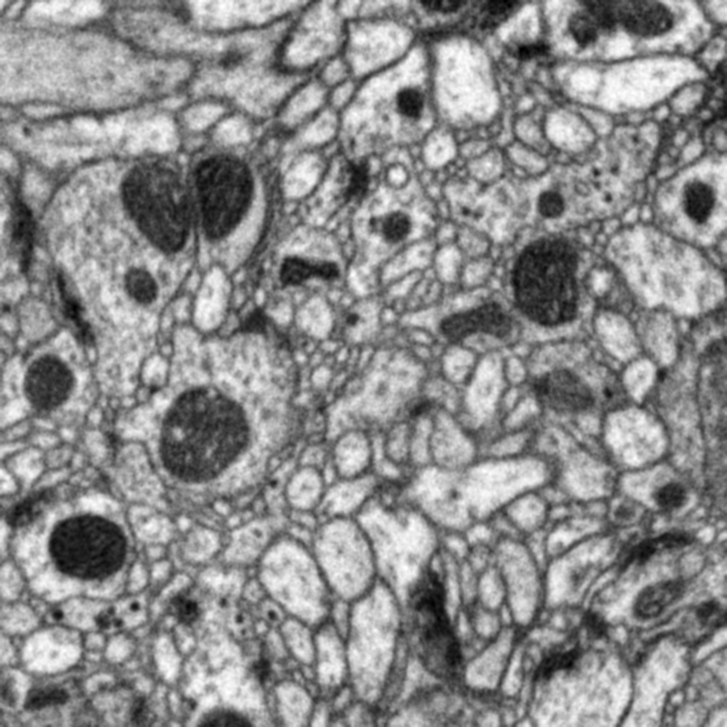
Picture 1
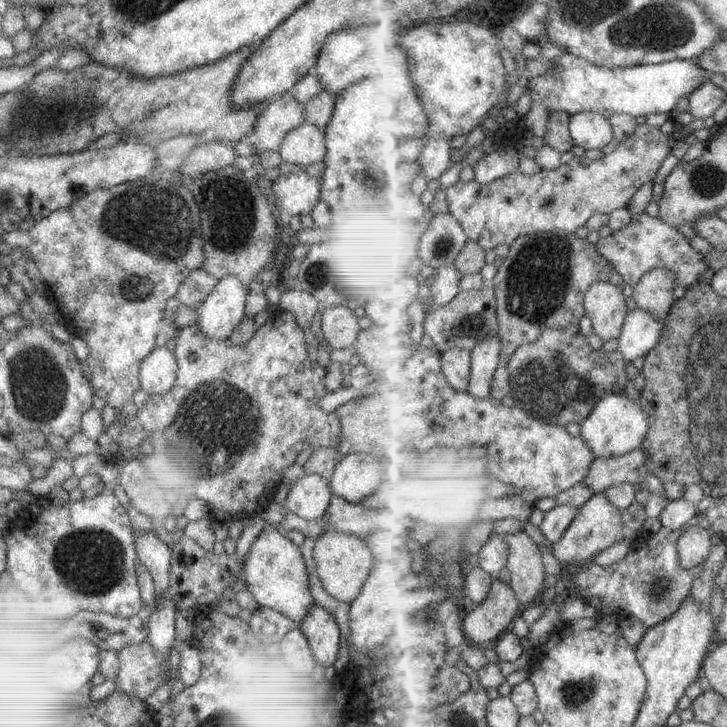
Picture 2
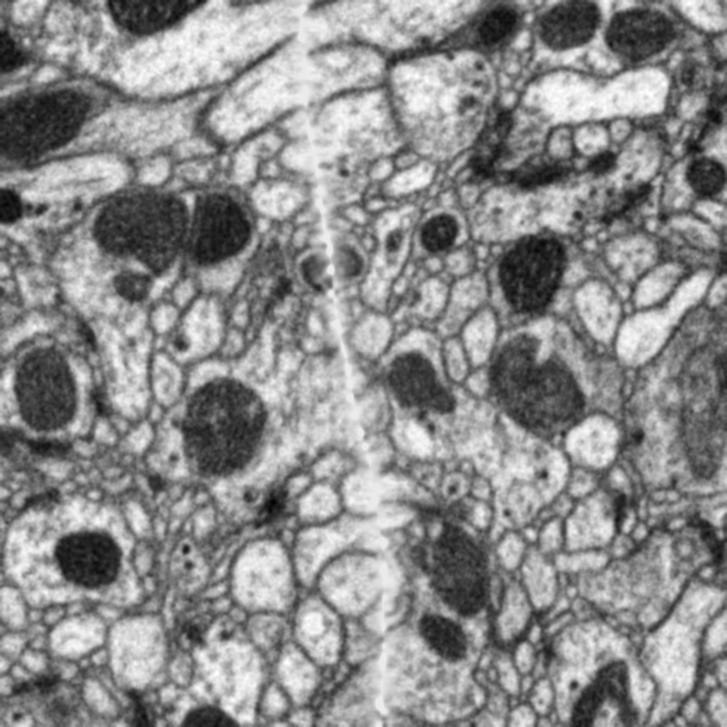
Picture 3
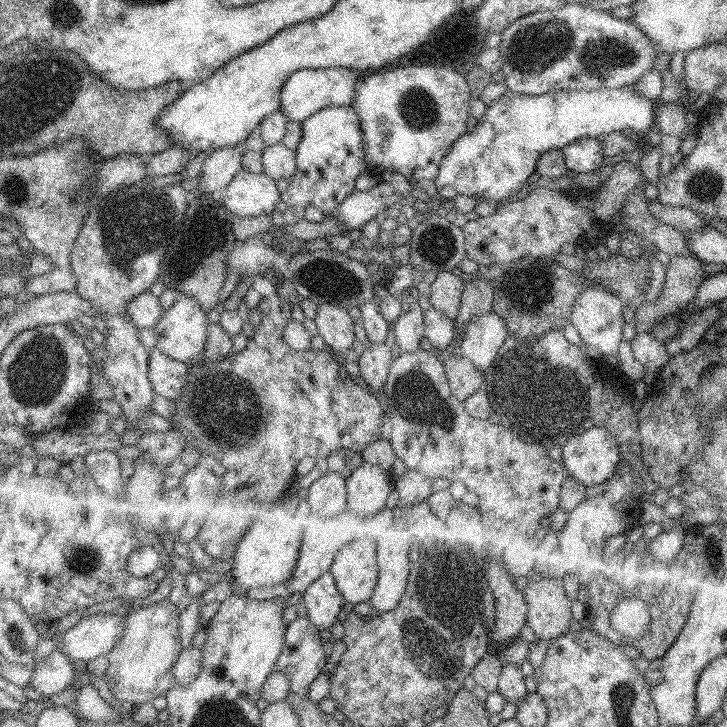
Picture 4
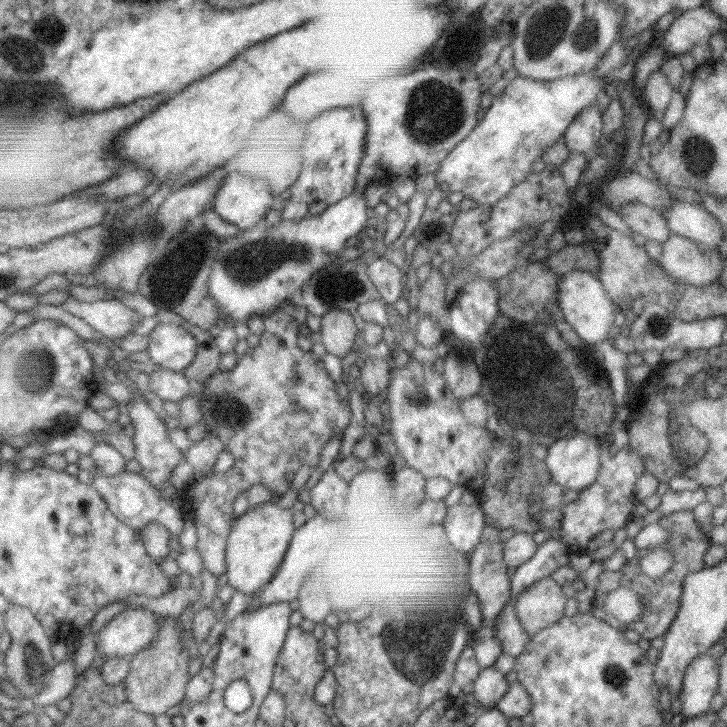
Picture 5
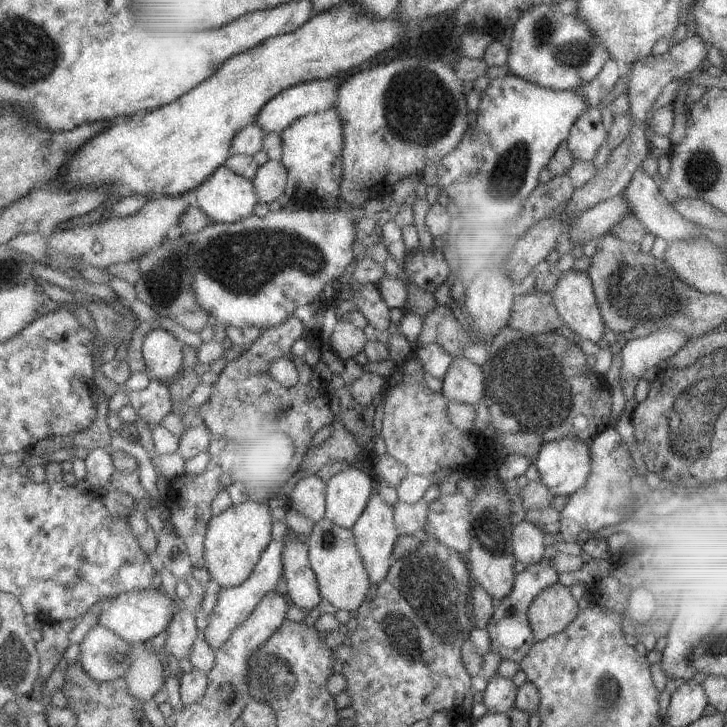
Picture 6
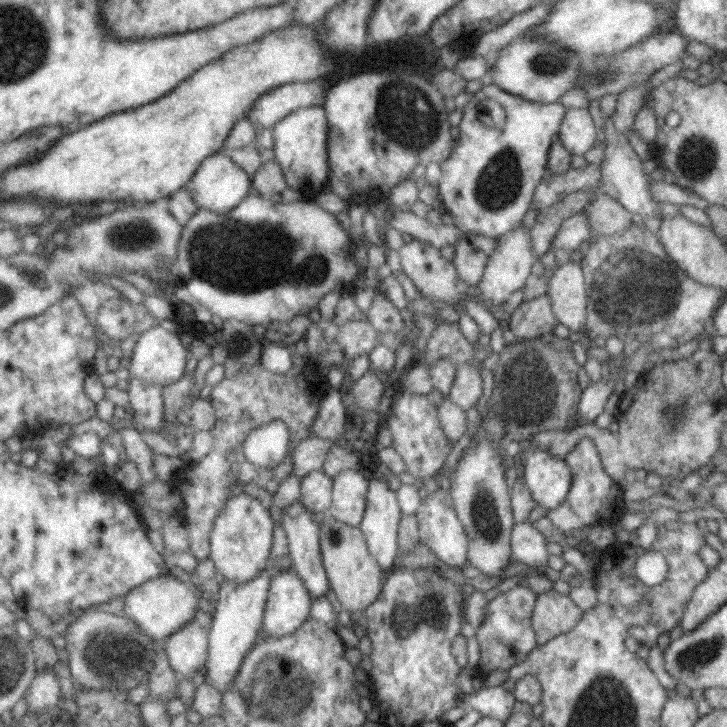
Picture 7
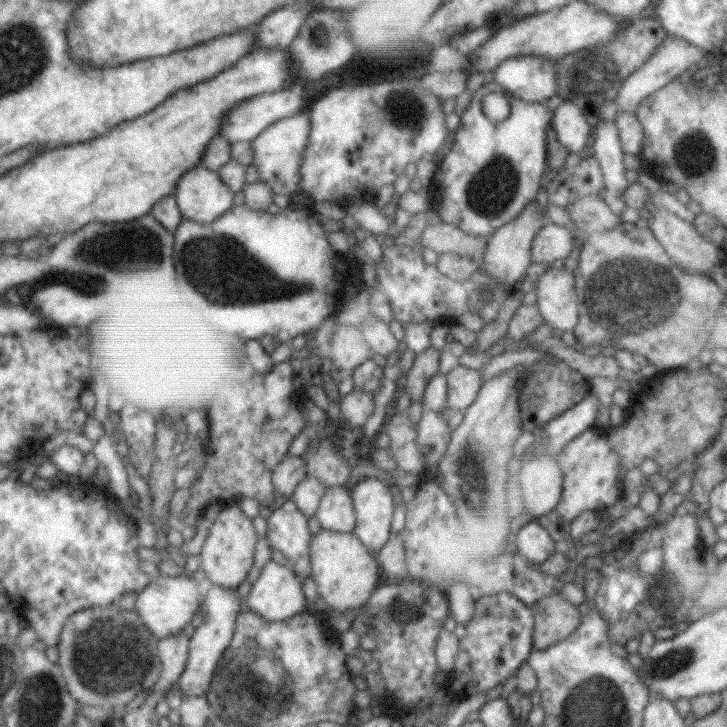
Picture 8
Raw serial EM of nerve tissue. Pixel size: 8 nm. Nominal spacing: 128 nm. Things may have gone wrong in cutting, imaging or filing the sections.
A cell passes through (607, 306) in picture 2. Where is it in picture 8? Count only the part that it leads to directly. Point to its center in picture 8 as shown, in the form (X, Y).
(557, 300)

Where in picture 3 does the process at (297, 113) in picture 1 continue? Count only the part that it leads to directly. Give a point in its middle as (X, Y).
(265, 146)

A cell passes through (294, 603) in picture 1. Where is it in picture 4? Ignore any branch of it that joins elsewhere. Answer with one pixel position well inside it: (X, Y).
(269, 556)

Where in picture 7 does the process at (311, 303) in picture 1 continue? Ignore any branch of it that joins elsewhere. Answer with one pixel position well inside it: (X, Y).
(357, 338)

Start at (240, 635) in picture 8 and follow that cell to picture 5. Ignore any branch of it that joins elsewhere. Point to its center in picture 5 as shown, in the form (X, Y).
(301, 666)

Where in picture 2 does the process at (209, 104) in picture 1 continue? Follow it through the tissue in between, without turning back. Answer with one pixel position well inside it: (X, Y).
(173, 152)

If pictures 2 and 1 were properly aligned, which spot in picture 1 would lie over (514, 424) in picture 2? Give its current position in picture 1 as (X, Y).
(519, 420)

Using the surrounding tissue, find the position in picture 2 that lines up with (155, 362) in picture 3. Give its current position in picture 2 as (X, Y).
(151, 361)

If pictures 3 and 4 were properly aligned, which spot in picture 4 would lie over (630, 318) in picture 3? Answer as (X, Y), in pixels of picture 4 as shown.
(636, 332)

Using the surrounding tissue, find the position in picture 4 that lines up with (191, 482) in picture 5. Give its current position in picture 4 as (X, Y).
(181, 489)

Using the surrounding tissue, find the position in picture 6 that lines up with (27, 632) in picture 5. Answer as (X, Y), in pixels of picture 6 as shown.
(12, 619)

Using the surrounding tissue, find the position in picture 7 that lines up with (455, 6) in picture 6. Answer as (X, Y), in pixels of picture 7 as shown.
(443, 16)

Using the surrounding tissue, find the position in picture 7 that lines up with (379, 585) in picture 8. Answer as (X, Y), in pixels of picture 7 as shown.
(386, 585)

